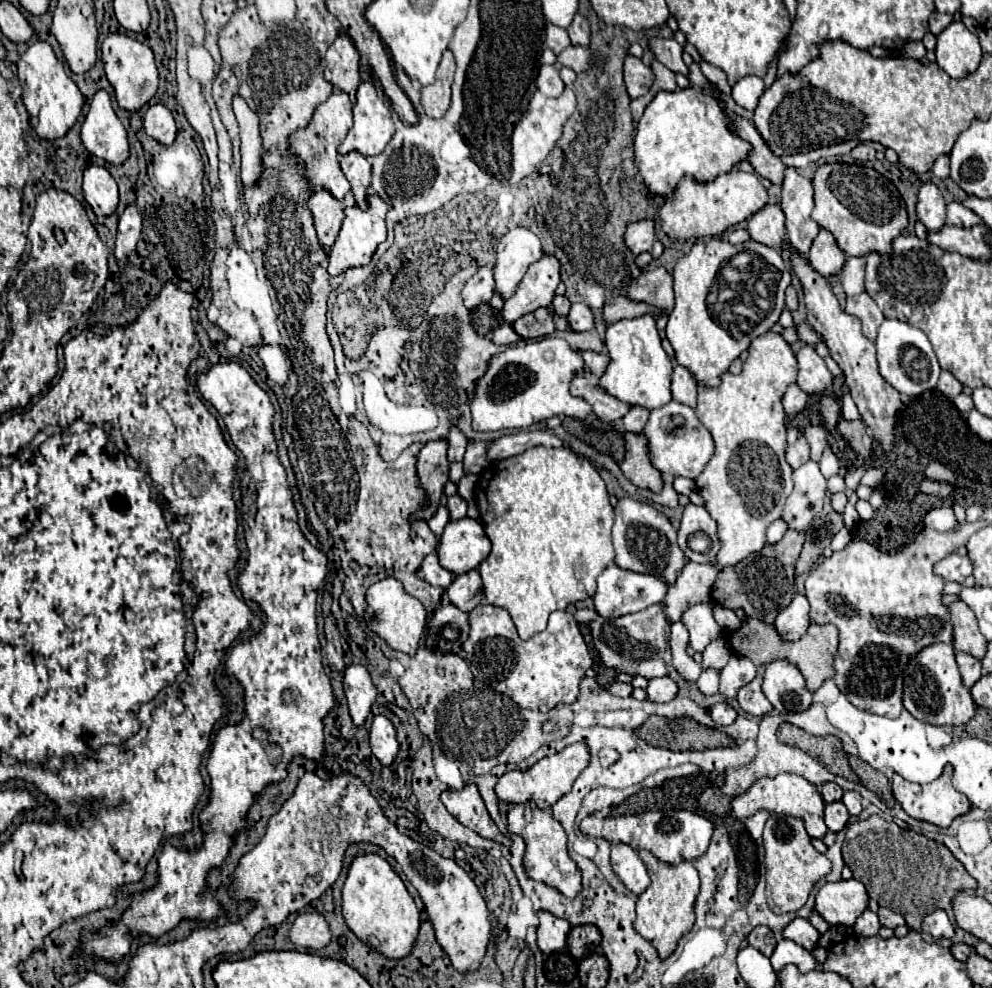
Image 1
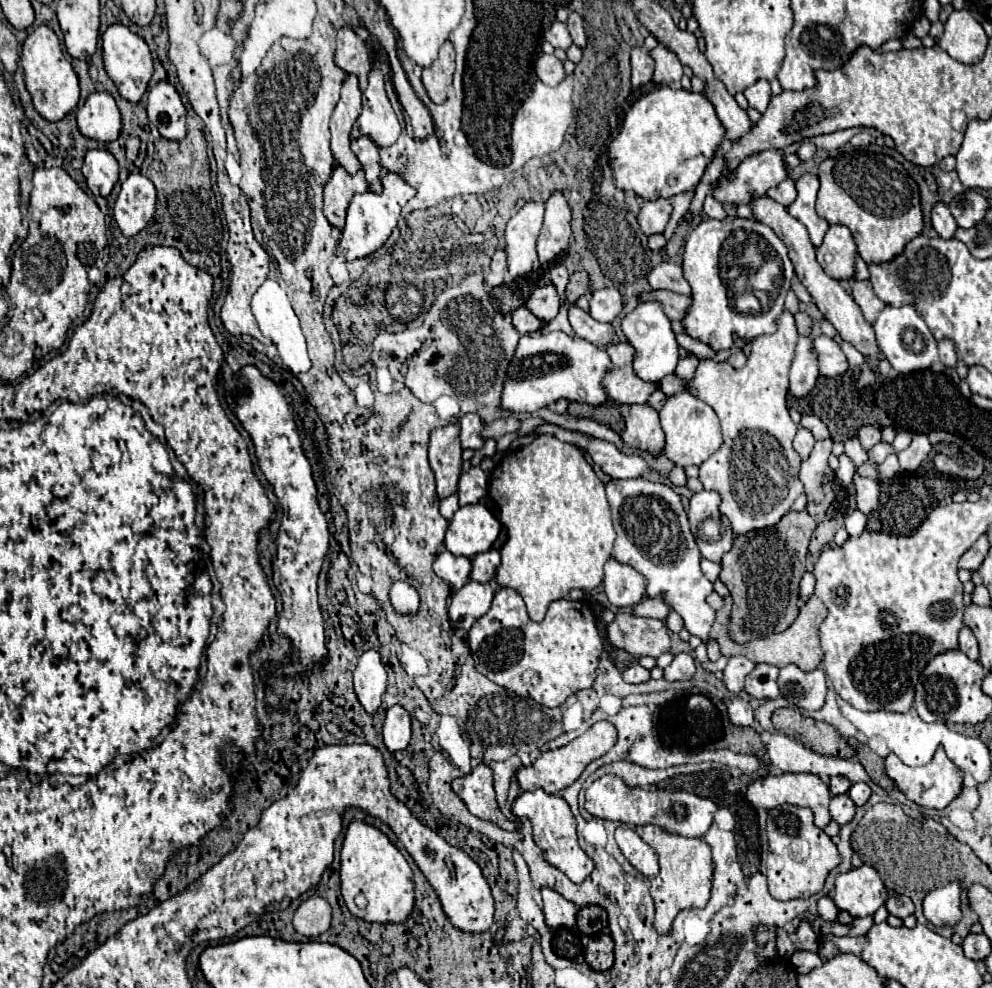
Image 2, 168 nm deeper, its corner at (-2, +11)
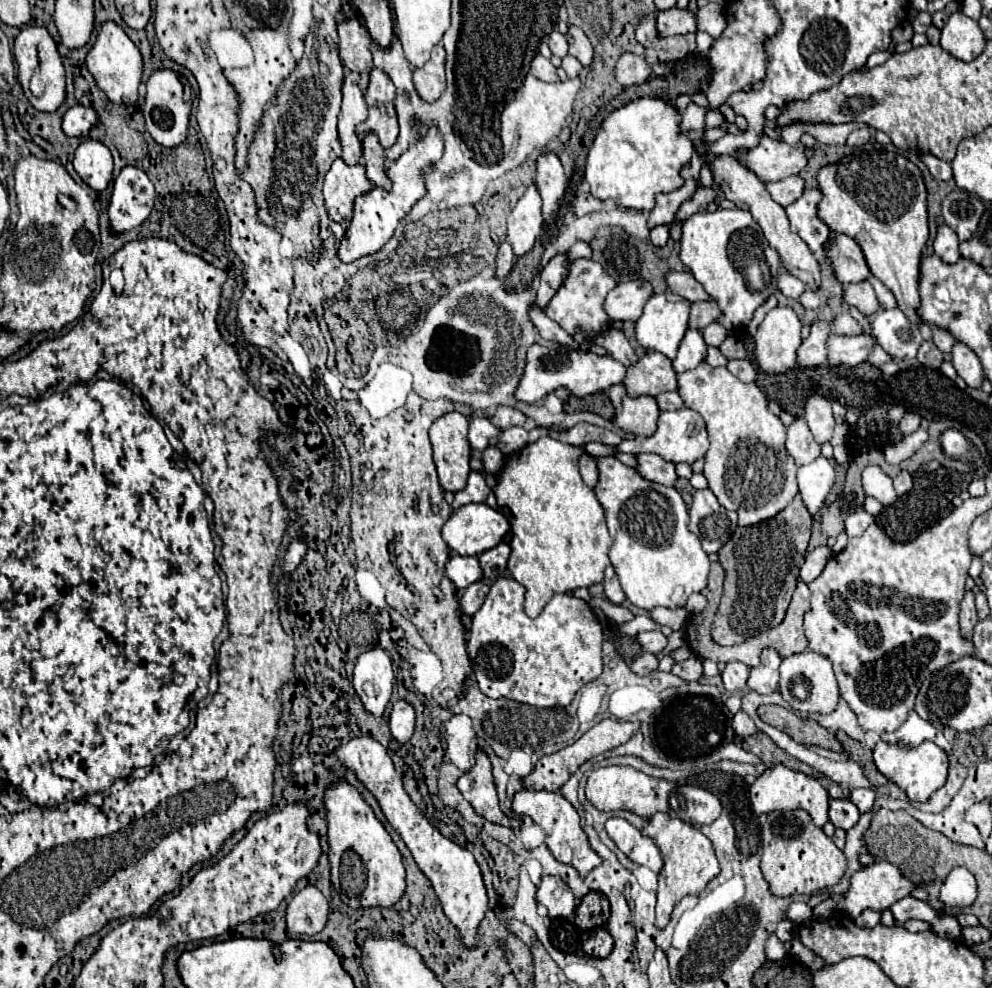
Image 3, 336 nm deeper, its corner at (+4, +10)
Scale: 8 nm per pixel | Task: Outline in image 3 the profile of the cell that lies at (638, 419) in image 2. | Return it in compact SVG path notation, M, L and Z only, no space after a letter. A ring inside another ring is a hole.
M622 383L610 387L610 401L616 409L614 415L614 425L620 427L626 433L636 433L650 437L656 431L656 421L658 421L658 405L654 397L642 395L642 397L628 397L626 389Z

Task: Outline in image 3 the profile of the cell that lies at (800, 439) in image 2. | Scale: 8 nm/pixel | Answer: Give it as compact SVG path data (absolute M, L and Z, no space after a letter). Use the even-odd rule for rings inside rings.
M800 417L788 427L788 439L786 449L794 457L796 465L804 465L814 461L820 455L820 445L814 441L806 421Z

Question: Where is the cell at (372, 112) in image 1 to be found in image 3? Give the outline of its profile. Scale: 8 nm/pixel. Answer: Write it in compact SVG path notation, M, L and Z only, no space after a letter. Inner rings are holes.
M372 69L370 83L364 93L364 99L368 105L368 119L358 125L356 133L358 133L358 137L362 137L364 133L374 131L384 149L394 145L394 141L398 137L394 93L396 93L396 87L388 79L388 75L380 69Z

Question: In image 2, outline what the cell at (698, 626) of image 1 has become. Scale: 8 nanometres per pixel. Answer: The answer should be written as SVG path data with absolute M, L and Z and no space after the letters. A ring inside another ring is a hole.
M612 478L606 484L606 498L614 520L614 530L618 534L612 556L620 564L640 572L646 578L646 596L662 596L662 600L684 618L686 630L706 642L714 620L714 610L706 604L706 596L714 588L700 570L702 556L694 534L690 532L688 514L680 502L680 496L670 486L648 482L644 478Z

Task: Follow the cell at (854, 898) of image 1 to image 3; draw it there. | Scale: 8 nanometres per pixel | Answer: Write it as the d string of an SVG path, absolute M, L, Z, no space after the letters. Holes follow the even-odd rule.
M874 861L868 867L862 867L860 871L856 871L850 877L850 889L842 895L842 899L838 901L838 909L842 913L846 913L848 917L856 919L864 909L874 909L874 911L884 911L890 905L894 905L898 899L910 895L910 891L914 889L914 883L908 881L906 877L900 875L900 869L890 865L888 861Z

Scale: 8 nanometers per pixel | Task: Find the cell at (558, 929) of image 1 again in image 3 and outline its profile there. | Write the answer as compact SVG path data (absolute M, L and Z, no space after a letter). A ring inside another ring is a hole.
M542 877L536 901L548 909L548 917L572 917L576 909L576 897L560 877Z

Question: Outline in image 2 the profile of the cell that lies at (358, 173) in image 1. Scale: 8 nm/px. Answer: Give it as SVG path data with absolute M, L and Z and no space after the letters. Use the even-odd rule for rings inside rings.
M360 136L352 142L352 150L356 152L362 164L362 170L366 172L366 182L370 190L380 194L382 192L382 184L380 184L382 166L380 166L380 156L378 156L378 146L368 136Z

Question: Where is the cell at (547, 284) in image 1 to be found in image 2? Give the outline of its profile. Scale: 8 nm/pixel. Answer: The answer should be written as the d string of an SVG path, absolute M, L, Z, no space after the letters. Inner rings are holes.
M556 190L548 200L546 200L546 214L544 214L544 226L538 238L538 258L540 264L546 266L550 260L560 256L562 252L568 250L568 240L570 240L570 220L572 212L570 206L560 190Z

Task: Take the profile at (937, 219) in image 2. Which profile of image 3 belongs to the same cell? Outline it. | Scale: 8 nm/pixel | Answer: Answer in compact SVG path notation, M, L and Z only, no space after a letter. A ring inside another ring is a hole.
M938 225L936 239L934 239L934 253L942 257L946 263L954 263L960 259L958 237L948 225Z

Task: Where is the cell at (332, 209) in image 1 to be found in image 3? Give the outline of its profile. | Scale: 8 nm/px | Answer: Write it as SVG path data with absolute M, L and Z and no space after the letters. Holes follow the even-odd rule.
M336 159L324 179L324 197L326 197L328 217L336 223L350 221L356 195L362 195L370 189L372 189L372 183L366 179L362 163L350 167L342 159Z

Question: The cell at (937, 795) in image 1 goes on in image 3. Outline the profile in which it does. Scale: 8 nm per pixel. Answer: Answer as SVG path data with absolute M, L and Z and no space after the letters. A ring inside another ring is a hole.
M878 741L876 749L874 749L874 763L886 779L894 781L908 795L910 801L926 803L930 799L930 795L934 791L938 791L940 787L944 787L944 783L948 779L948 755L944 749L940 749L932 741L924 741L920 747L910 749L910 751L898 749L896 745L888 745L884 741Z

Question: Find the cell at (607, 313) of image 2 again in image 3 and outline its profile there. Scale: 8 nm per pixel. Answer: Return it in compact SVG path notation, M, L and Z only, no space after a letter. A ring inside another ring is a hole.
M644 279L620 283L608 293L604 311L612 321L636 321L642 315L642 307L650 295L652 287Z

